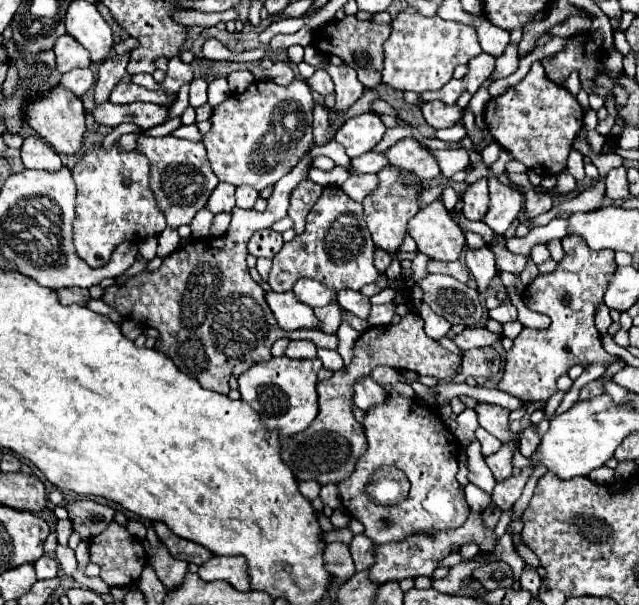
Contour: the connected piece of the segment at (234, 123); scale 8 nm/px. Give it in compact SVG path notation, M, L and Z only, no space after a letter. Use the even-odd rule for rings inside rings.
M294 79L290 85L276 85L274 81L254 81L244 93L232 93L224 103L212 111L212 129L204 135L202 143L208 151L208 161L212 171L220 181L232 185L252 185L256 191L262 191L268 185L274 185L282 175L292 171L298 159L312 145L312 109L314 99L306 81ZM270 133L270 149L262 153L262 139Z

